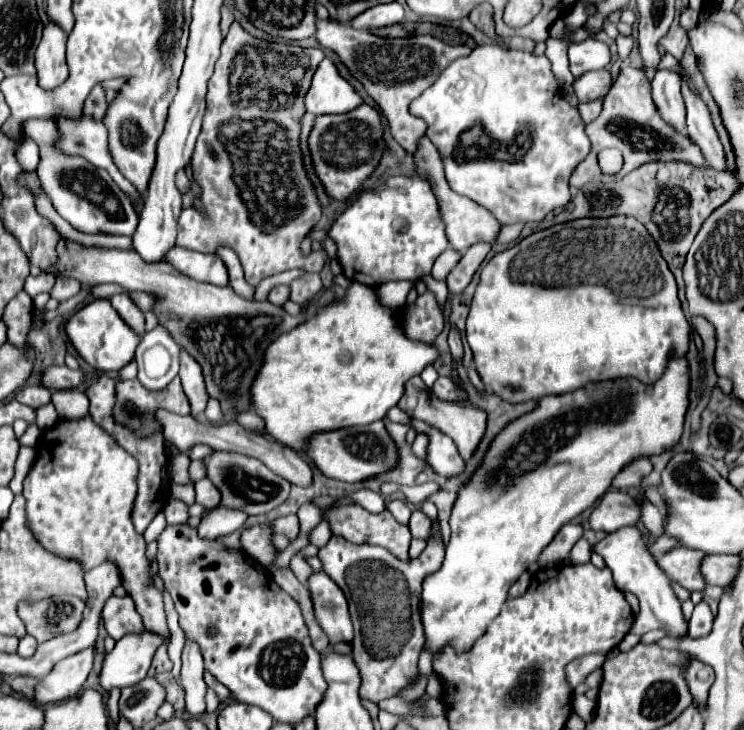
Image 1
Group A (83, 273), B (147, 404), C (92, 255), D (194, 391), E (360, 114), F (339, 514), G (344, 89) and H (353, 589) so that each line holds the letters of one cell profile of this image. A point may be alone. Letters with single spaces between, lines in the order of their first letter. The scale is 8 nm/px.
A C
B
D
E
F
G
H

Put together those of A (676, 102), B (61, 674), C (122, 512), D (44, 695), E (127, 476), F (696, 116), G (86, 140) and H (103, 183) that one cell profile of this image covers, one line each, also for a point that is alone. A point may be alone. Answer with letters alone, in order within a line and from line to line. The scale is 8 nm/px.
A
B D
C E
F
G
H

